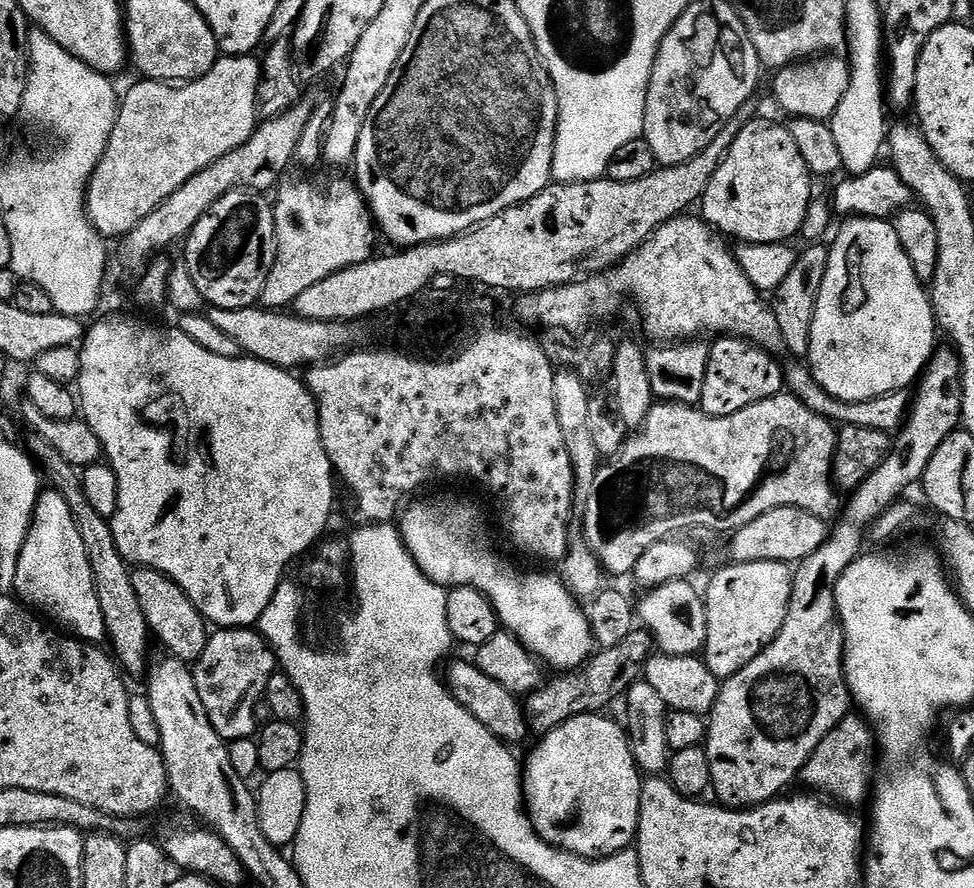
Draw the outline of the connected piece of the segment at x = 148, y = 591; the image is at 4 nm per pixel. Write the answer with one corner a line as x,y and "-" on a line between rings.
137,567
132,574
134,590
138,594
138,603
142,605
142,614
146,614
148,629
153,637
164,643
169,657
182,661
183,664
195,665
196,659
206,650
210,635
210,625
200,611
190,602
190,598
169,576
153,568

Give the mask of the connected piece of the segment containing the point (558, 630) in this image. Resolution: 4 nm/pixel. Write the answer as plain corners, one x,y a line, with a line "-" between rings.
420,500
417,504
411,504
403,509
398,527
408,553
420,567
423,576
445,590
477,588
482,594
486,594
501,625
513,636
517,636
529,652
549,669
552,667
560,668
556,670
575,670
593,655
594,641
588,625
587,611
581,607
559,575
551,576
548,572
519,572
510,561
495,556
488,549
486,541
476,540
476,524
468,520
467,514
464,513
464,504
460,500

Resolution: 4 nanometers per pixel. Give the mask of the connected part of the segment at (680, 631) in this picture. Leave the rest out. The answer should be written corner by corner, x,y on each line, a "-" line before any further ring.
675,580
674,582
668,582
663,584
662,586
658,586
657,588
645,591
643,593
644,597
641,600
638,600
638,620
641,625
645,629
648,629
652,633
652,639
654,641
655,647
659,649
661,653
665,656
694,656
700,653
703,653
704,643
706,642
706,638
708,637
708,606
703,595
700,596
696,593
696,588
692,585
692,582
688,580

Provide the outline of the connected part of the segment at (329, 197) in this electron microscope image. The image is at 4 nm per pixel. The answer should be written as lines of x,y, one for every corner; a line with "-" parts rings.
285,178
275,189
274,211
276,214
276,261
266,278
266,286
262,290
259,303
269,310
284,310
303,294
310,290
322,278
330,278
343,268
354,266
358,262
373,259
376,248
378,229
372,218
372,211
364,201
364,195
351,179
336,180
323,192
316,184
308,180
291,180

